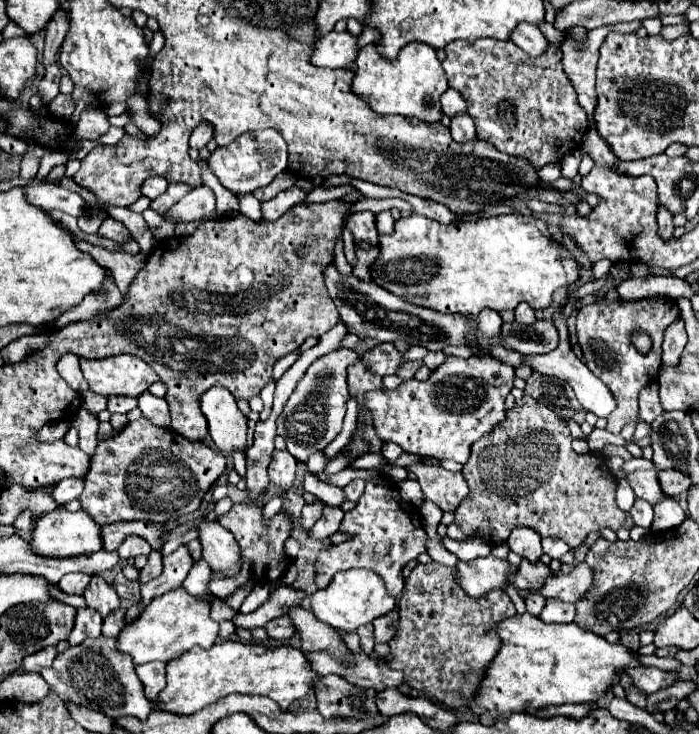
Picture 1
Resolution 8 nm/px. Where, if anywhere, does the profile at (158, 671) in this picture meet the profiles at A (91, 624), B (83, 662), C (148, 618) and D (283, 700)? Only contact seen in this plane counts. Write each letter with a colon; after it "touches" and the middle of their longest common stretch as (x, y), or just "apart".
A: apart
B: touches (142, 685)
C: touches (151, 661)
D: touches (164, 683)

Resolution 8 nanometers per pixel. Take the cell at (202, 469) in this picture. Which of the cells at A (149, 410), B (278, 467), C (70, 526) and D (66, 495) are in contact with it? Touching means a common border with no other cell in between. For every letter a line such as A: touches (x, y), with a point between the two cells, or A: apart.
A: touches (155, 424)
B: apart
C: touches (92, 516)
D: touches (83, 487)

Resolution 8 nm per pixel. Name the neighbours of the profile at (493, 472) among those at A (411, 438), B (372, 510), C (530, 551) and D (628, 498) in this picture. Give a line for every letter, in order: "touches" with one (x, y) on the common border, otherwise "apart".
A: touches (483, 436)
B: apart
C: touches (524, 526)
D: touches (615, 498)

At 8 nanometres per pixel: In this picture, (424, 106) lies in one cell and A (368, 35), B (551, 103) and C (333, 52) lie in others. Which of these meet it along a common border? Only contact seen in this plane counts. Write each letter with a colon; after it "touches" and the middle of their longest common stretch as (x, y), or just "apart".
A: touches (364, 45)
B: touches (445, 75)
C: touches (354, 59)

